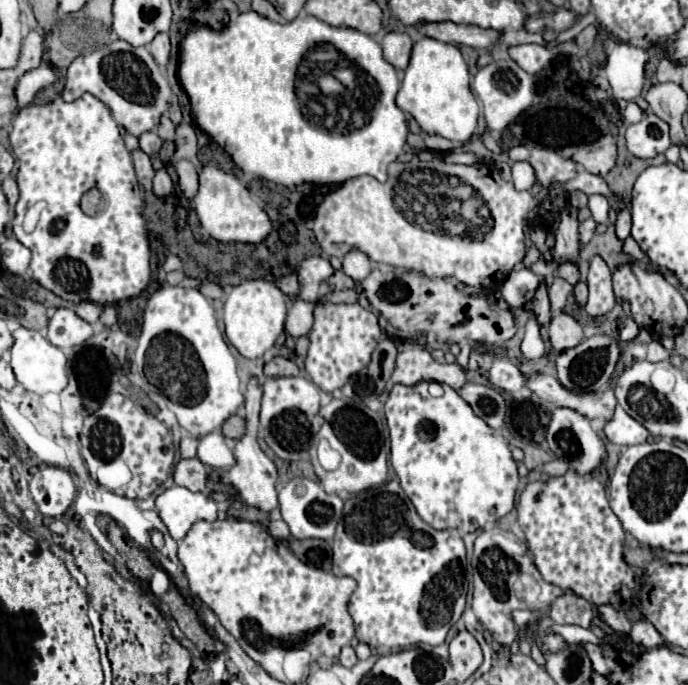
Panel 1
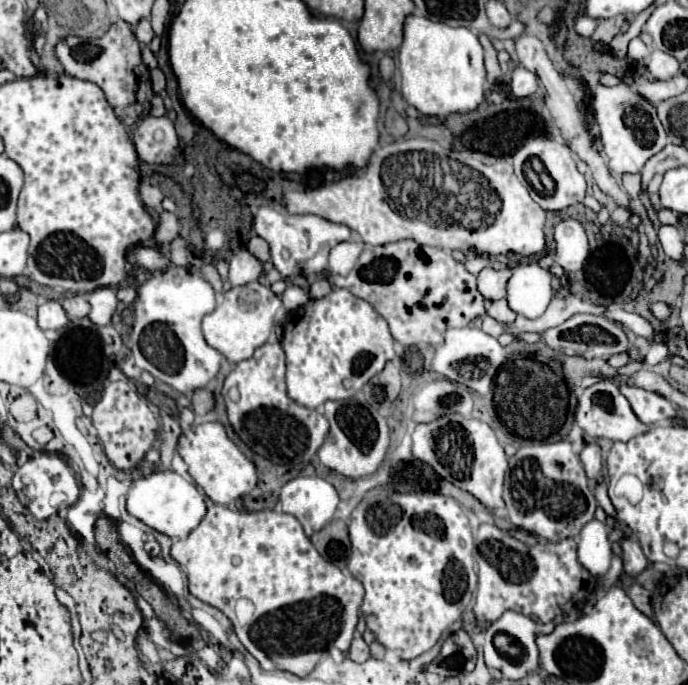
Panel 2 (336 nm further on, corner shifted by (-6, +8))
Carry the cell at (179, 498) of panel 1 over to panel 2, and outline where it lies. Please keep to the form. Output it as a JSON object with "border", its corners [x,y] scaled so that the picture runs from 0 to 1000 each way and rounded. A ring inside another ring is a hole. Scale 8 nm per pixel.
{"border":[[[230,686],[221,689],[221,695],[195,704],[186,718],[186,747],[218,771],[247,785],[262,785],[276,780],[276,774],[282,774],[282,768],[288,768],[288,762],[297,756],[299,733],[294,718],[276,704],[270,704],[265,695],[247,686]]]}

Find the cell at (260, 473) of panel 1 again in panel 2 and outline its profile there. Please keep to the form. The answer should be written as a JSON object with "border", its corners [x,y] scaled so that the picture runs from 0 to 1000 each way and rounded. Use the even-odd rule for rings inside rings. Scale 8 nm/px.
{"border":[[[299,616],[270,628],[259,642],[259,660],[273,677],[282,704],[299,718],[308,733],[331,736],[334,730],[363,721],[375,707],[372,677],[355,660],[349,660],[349,654],[331,639],[328,625],[320,616]]]}

